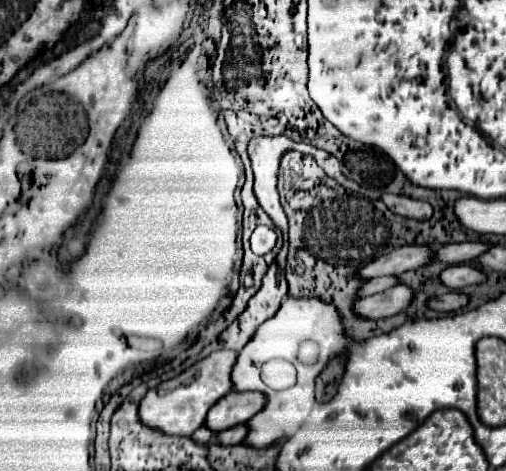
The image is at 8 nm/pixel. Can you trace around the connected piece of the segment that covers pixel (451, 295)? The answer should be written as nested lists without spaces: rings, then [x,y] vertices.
[[[448,292],[448,294],[442,294],[442,296],[436,296],[428,302],[428,306],[432,310],[442,310],[442,312],[456,312],[464,306],[468,306],[470,298],[462,292]]]

